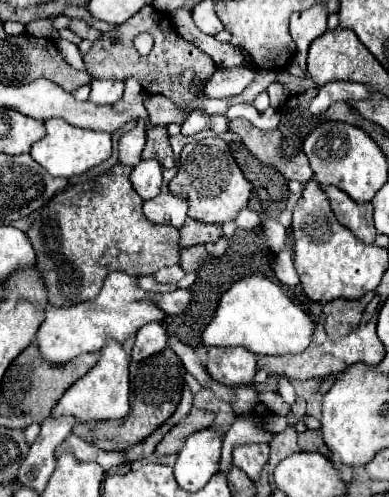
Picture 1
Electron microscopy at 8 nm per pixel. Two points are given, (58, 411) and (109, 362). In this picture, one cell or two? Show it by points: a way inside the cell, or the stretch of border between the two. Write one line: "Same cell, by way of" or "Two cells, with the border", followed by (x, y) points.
Same cell, by way of (85, 387)

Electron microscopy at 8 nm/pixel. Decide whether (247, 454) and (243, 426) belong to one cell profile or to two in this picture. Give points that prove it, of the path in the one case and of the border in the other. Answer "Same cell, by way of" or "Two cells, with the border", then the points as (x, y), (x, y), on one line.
Two cells, with the border (233, 464), (233, 452), (236, 447), (254, 443), (269, 444)

